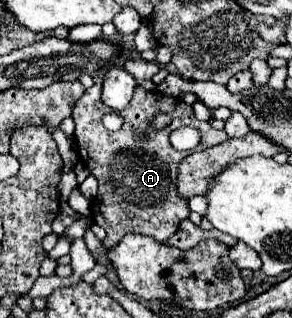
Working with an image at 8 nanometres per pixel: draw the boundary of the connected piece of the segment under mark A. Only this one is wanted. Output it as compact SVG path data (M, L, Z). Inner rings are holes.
M100 84L88 88L76 106L72 108L72 120L76 124L76 150L78 158L88 166L88 170L98 178L98 196L92 200L92 220L106 230L104 246L112 248L124 234L144 234L152 236L154 240L164 242L176 230L180 220L188 218L188 200L182 200L176 194L176 166L178 162L188 156L190 152L206 150L214 144L226 142L228 134L224 130L214 130L210 122L196 120L192 106L182 102L180 98L170 98L160 92L146 92L144 88L136 86L134 96L120 114L124 124L118 132L108 132L102 126L102 114L108 112L108 106L100 100ZM156 112L170 112L172 124L164 130L148 128L148 120ZM180 126L196 126L202 132L202 140L194 150L178 152L172 148L168 136L172 130Z

